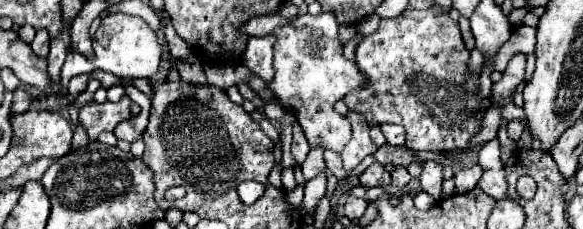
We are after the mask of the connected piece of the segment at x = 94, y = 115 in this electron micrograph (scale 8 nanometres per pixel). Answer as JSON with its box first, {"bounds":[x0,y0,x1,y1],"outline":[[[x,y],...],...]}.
{"bounds":[80,94,132,142],"outline":[[[124,94],[120,102],[88,102],[80,108],[80,124],[84,126],[88,138],[94,142],[100,132],[112,132],[122,120],[128,120],[132,100]]]}

